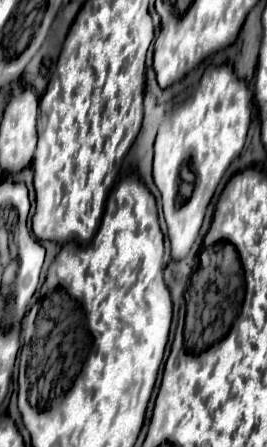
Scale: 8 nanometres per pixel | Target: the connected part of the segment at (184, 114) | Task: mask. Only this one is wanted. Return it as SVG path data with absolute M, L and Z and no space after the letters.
M208 66L196 92L182 106L174 108L164 118L154 144L154 182L162 192L164 218L168 224L168 238L170 238L174 260L182 260L190 252L192 244L196 242L204 222L206 208L216 192L216 186L220 184L230 162L244 148L248 124L250 124L250 88L244 80L236 78L230 66L222 66L222 68Z

